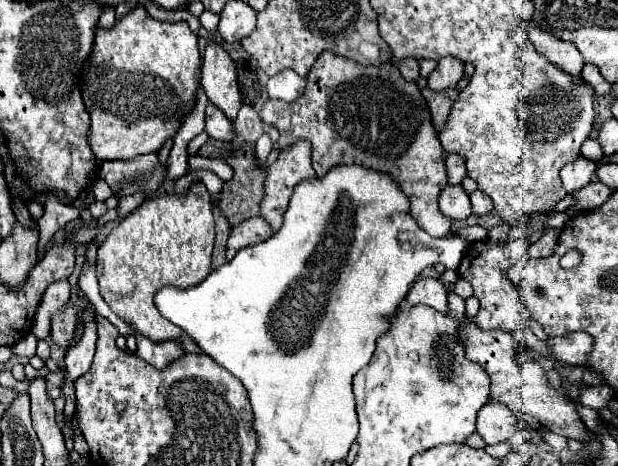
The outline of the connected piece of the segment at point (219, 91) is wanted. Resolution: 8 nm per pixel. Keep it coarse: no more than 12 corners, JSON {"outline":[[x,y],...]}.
{"outline":[[206,47],[200,83],[230,121],[242,107],[234,61]]}

